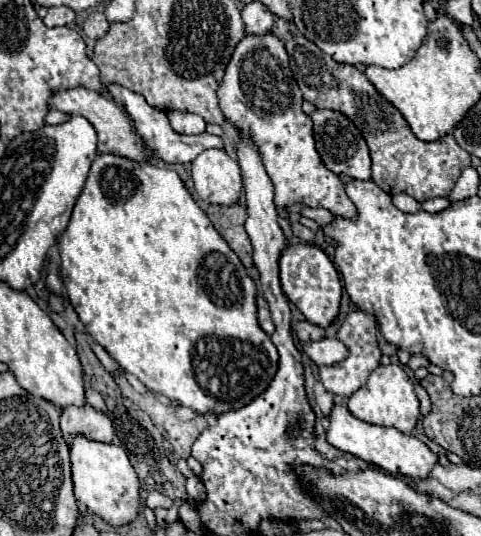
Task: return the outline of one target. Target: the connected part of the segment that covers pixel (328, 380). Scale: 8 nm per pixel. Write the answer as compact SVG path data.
M351 309L341 327L337 329L337 339L343 341L343 345L349 349L349 355L345 361L331 365L331 367L319 367L319 381L325 385L325 389L329 393L341 395L341 397L349 397L353 395L357 389L361 389L369 377L369 373L379 367L379 359L381 359L381 349L377 345L377 319L373 313L363 311L363 309Z

